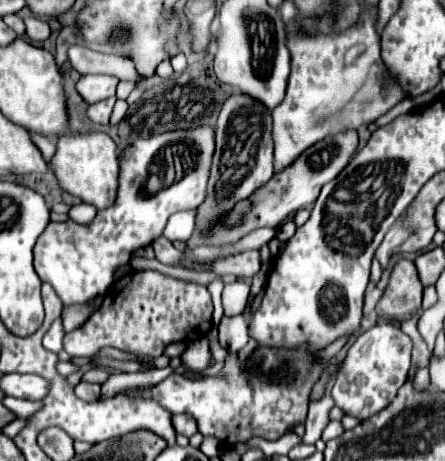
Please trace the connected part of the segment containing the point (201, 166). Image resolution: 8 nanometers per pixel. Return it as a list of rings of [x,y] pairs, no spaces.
[[[199,127],[195,131],[183,133],[183,131],[171,131],[163,135],[153,135],[147,139],[137,139],[133,145],[125,147],[119,157],[119,187],[117,197],[111,207],[105,211],[99,211],[95,219],[87,225],[79,225],[75,221],[61,221],[61,223],[49,223],[47,229],[41,233],[35,245],[35,271],[41,277],[41,281],[47,281],[53,285],[57,295],[61,297],[63,305],[73,303],[85,303],[109,289],[113,283],[113,273],[117,267],[127,265],[129,257],[135,249],[151,245],[157,237],[163,235],[163,229],[167,225],[167,219],[177,211],[197,209],[205,201],[207,193],[207,179],[209,179],[209,167],[213,157],[215,141],[213,141],[213,129],[211,127]]]

